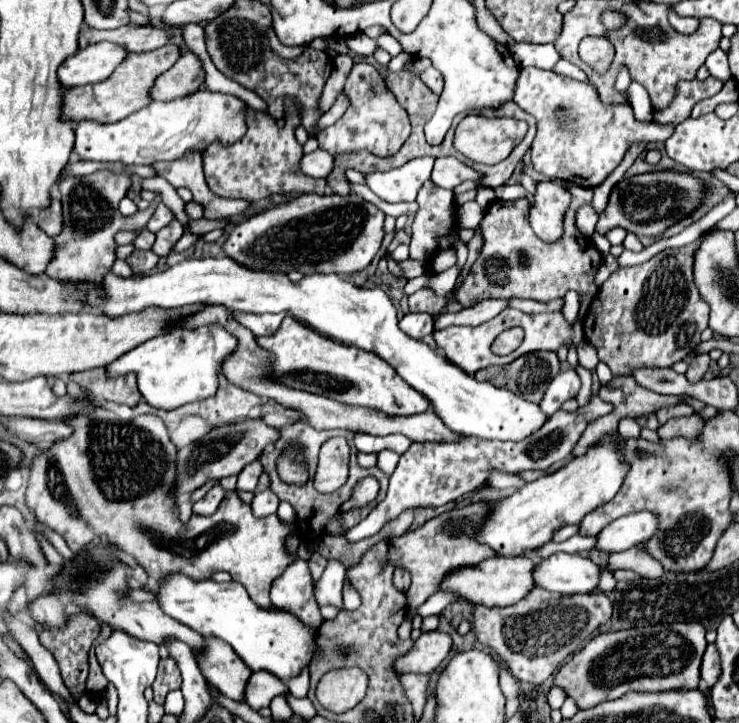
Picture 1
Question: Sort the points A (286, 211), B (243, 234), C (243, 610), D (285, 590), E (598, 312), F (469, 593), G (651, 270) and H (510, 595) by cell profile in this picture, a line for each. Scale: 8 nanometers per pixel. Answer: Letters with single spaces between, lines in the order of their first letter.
A B
C
D
E G
F H

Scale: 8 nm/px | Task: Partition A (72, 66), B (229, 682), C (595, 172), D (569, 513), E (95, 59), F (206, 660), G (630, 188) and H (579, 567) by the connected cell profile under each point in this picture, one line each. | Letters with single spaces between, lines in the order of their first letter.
A E
B F
C
D
G
H

